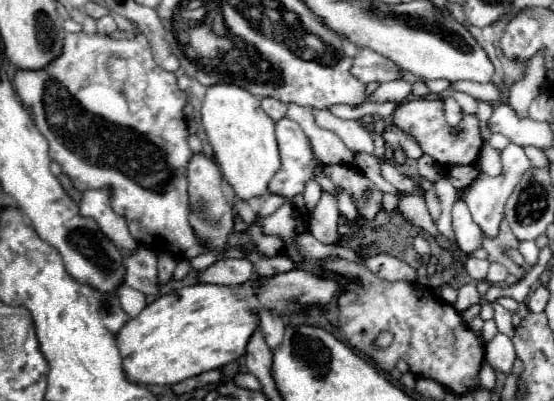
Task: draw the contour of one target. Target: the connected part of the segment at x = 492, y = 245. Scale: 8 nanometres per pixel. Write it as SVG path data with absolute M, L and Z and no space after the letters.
M503 219L499 225L499 233L495 237L483 237L483 249L489 253L489 261L497 261L501 265L505 265L509 269L509 273L513 273L517 279L523 277L523 269L511 261L511 257L507 257L505 253L509 249L517 249L519 241L517 237L511 233L507 221Z

